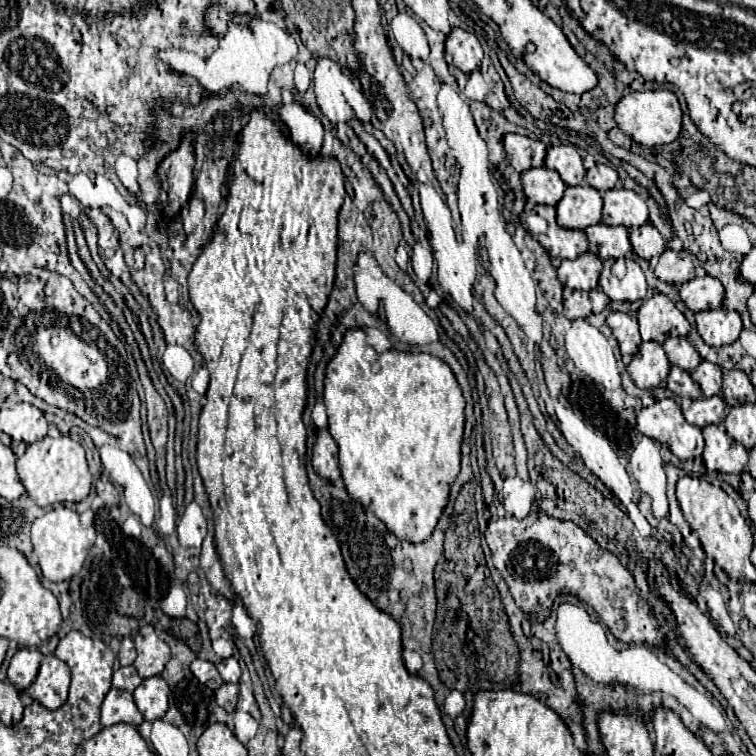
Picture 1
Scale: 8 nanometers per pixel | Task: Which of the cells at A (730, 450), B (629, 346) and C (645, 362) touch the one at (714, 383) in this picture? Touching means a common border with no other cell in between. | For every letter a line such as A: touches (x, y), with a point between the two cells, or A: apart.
A: apart
B: apart
C: apart

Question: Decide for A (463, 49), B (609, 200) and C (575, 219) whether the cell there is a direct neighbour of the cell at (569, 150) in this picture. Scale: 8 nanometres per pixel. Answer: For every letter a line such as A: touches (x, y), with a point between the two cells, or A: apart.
A: apart
B: apart
C: touches (575, 185)

